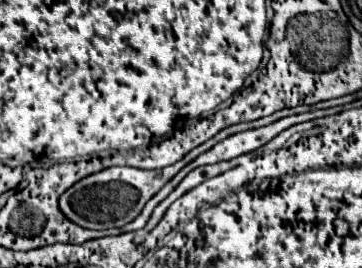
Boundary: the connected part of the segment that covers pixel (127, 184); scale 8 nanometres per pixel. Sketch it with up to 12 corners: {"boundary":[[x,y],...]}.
{"boundary":[[187,161],[109,167],[75,183],[61,211],[85,229],[131,223]]}

